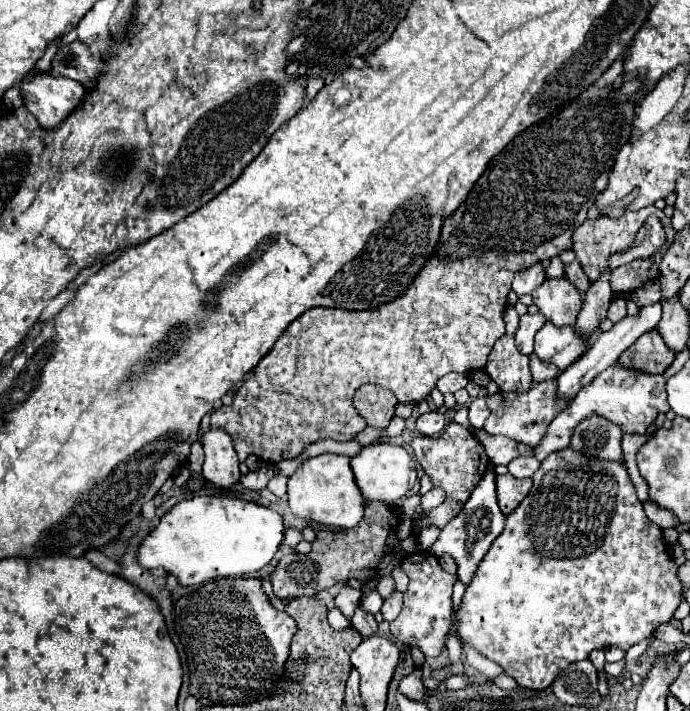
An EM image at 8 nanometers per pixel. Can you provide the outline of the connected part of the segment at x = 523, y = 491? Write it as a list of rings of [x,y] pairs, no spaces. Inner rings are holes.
[[[511,473],[497,477],[497,499],[503,515],[509,515],[529,493],[531,479],[515,479]]]

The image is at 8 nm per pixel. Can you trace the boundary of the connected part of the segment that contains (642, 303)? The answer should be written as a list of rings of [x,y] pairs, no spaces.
[[[655,281],[655,283],[645,285],[643,289],[633,291],[629,299],[631,299],[637,307],[647,307],[647,305],[651,305],[651,303],[657,303],[657,301],[661,299],[661,289],[659,289],[659,283]]]

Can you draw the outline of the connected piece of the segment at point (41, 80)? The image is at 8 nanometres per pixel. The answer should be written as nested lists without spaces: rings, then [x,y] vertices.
[[[35,73],[29,81],[23,81],[21,93],[25,99],[25,107],[37,117],[43,129],[55,129],[59,123],[63,123],[63,119],[67,119],[73,109],[79,109],[79,103],[83,103],[83,97],[87,95],[81,83],[75,83],[73,79],[61,75],[53,77],[51,73]]]

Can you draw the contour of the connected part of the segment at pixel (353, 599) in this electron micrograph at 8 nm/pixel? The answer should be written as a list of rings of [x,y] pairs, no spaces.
[[[343,587],[339,591],[339,595],[335,597],[335,607],[347,617],[351,619],[355,609],[359,607],[359,599],[361,599],[361,591],[359,589],[351,589],[351,587]]]

